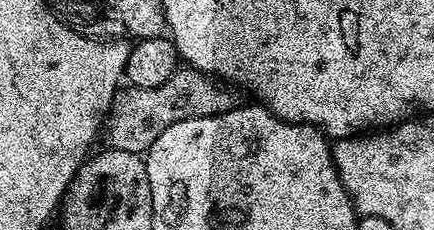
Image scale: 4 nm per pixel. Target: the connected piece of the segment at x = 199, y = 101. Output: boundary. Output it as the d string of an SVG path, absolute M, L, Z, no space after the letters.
M182 66L174 73L173 78L163 81L163 85L155 85L155 89L139 89L126 86L113 96L113 104L109 107L103 124L103 139L114 151L126 151L141 155L149 150L149 146L163 133L175 125L175 121L198 119L208 115L218 115L234 106L235 94L228 86L205 75L202 71L194 71L191 67Z

